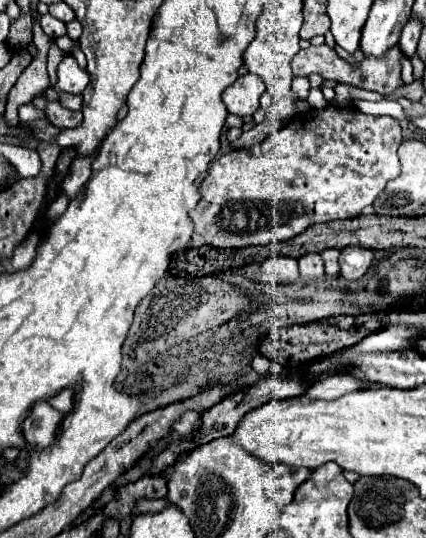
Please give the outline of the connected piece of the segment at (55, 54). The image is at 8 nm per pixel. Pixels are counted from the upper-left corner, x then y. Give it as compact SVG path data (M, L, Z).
M54 39L51 40L51 47L49 49L49 55L47 58L47 71L50 79L49 87L53 87L57 82L57 66L64 58L64 51L61 51L57 45L55 45Z

